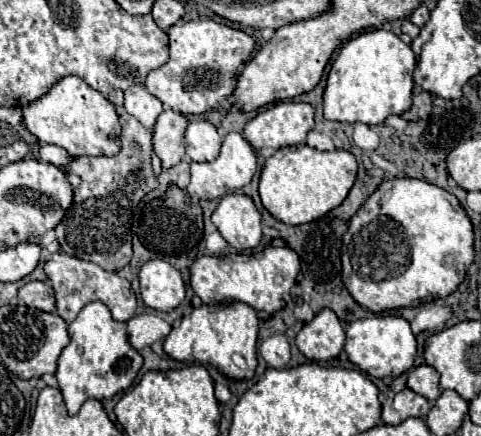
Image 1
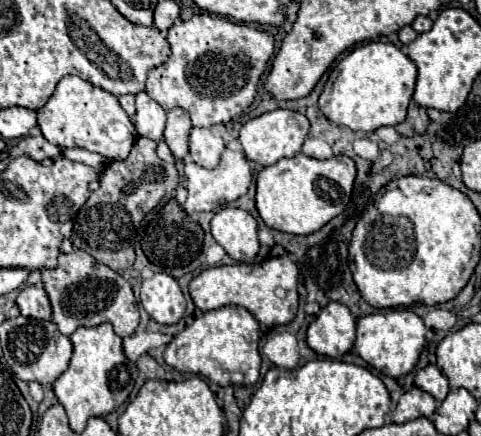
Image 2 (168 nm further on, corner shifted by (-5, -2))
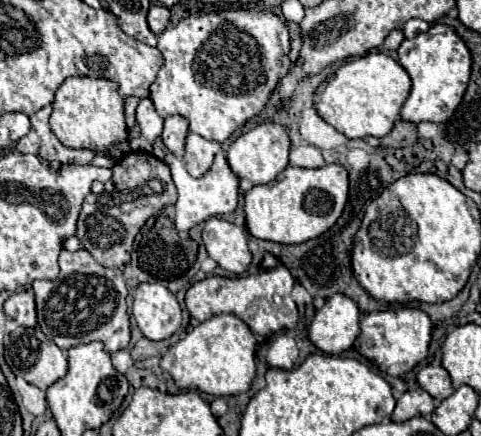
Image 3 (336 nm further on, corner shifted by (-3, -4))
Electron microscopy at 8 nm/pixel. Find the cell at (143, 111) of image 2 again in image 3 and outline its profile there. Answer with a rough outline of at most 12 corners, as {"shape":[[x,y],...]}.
{"shape":[[150,98],[136,108],[140,136],[130,140],[134,152],[152,152],[162,136],[162,116]]}

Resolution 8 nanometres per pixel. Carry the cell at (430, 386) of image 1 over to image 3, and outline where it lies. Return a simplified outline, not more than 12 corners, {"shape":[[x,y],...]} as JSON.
{"shape":[[424,366],[418,384],[436,400],[454,388],[442,366]]}

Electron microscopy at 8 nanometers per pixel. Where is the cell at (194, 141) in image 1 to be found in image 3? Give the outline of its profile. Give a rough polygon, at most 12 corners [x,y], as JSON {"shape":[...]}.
{"shape":[[186,136],[184,164],[194,178],[204,176],[222,150],[216,140]]}

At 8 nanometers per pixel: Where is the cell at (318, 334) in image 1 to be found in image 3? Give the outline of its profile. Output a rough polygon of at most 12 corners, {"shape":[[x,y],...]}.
{"shape":[[332,296],[308,338],[324,354],[342,354],[360,334],[358,306]]}

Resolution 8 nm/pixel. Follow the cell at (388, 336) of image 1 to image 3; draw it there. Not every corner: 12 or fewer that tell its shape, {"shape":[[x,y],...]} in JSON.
{"shape":[[418,308],[362,314],[358,352],[388,376],[426,358]]}

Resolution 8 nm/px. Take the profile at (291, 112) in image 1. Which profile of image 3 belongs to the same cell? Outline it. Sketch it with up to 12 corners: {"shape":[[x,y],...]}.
{"shape":[[264,122],[230,144],[238,178],[268,184],[288,166],[288,128]]}

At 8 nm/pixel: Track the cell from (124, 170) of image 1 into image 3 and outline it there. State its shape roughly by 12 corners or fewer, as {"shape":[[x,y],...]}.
{"shape":[[146,152],[88,194],[78,240],[104,268],[124,268],[144,222],[178,194]]}

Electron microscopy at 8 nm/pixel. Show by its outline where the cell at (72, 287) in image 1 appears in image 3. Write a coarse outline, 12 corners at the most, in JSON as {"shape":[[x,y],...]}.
{"shape":[[86,250],[36,280],[38,324],[62,350],[128,348],[126,284]]}

